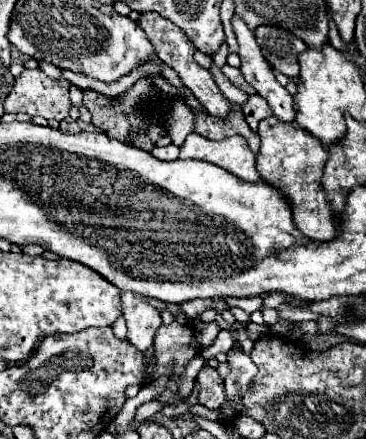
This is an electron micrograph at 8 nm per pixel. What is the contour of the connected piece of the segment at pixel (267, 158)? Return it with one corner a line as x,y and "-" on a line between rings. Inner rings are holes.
275,116
261,120
257,134
261,138
261,146
257,154
257,172
261,174
263,182
275,186
289,198
293,206
295,226
305,236
319,242
335,238
337,228
333,222
331,204
325,198
325,192
321,186
321,174
329,158
327,148
307,130
297,128
293,122
279,122

